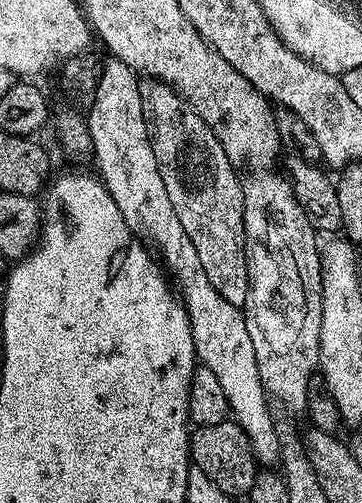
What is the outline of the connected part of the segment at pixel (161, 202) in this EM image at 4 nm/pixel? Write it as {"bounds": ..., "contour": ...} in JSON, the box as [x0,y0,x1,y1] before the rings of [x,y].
{"bounds":[86,57,277,455],"contour":[[[110,57],[107,60],[107,63],[101,64],[94,102],[89,104],[86,120],[92,137],[90,146],[92,160],[94,159],[95,165],[98,166],[97,178],[101,179],[108,189],[112,201],[116,201],[130,230],[153,248],[161,266],[172,280],[182,300],[182,306],[186,308],[186,316],[190,318],[197,362],[203,367],[212,369],[212,373],[218,371],[216,378],[220,380],[220,385],[224,389],[224,397],[228,397],[233,418],[244,428],[246,435],[254,435],[254,439],[262,439],[262,443],[258,443],[258,451],[262,451],[262,455],[274,455],[274,437],[277,435],[274,417],[270,414],[266,394],[262,392],[260,373],[256,369],[256,349],[252,349],[252,340],[248,337],[248,325],[244,325],[240,308],[224,301],[224,297],[216,293],[212,281],[208,281],[208,273],[204,273],[204,265],[200,265],[200,255],[196,253],[196,245],[192,245],[192,237],[184,233],[184,225],[180,225],[180,217],[176,217],[176,209],[172,209],[168,189],[164,189],[164,177],[160,177],[160,165],[156,165],[156,153],[152,153],[150,131],[146,128],[146,114],[142,108],[139,76],[119,59]]]}

